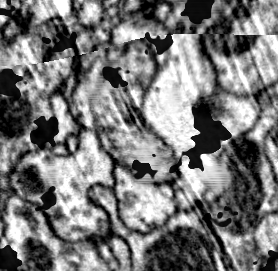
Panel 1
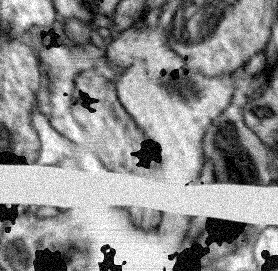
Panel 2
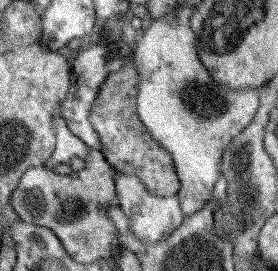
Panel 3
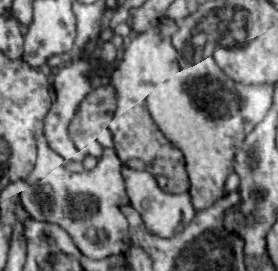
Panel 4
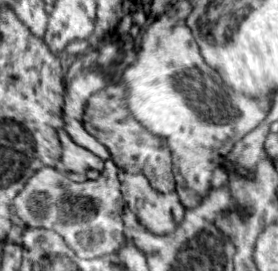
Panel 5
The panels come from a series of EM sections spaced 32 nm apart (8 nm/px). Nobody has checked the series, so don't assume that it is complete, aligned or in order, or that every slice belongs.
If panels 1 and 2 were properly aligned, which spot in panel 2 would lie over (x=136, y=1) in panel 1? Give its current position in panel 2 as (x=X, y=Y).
(x=124, y=21)

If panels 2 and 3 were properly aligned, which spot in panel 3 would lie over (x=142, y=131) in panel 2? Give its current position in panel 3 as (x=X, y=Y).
(x=157, y=140)

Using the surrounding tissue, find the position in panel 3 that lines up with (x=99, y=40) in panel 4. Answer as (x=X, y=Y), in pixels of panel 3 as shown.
(x=119, y=23)

